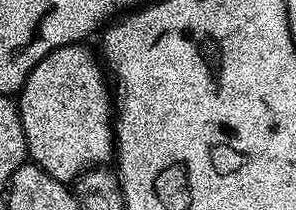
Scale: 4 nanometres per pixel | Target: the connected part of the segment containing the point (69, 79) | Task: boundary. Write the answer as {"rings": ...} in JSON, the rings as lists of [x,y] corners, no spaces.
{"rings":[[[82,43],[66,44],[45,54],[45,58],[33,66],[29,78],[25,78],[22,88],[17,92],[19,117],[25,130],[30,163],[45,170],[45,174],[64,182],[74,182],[83,173],[106,165],[106,160],[112,159],[115,150],[113,92],[100,57],[83,47],[87,46]]]}

